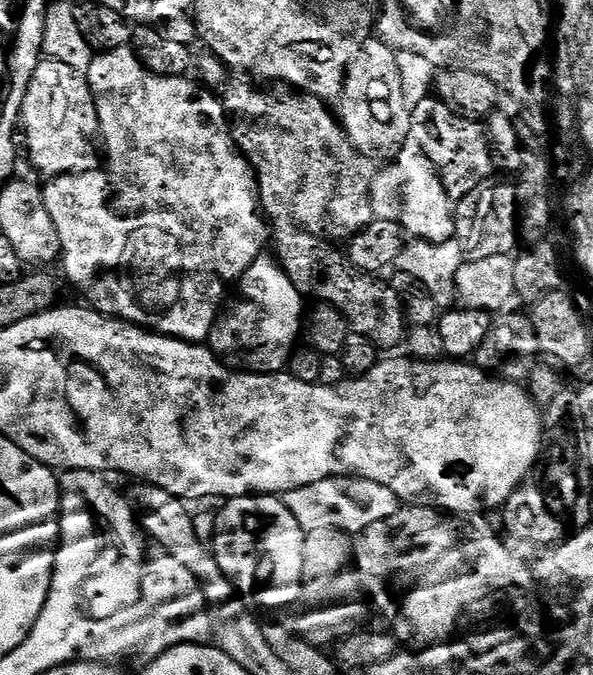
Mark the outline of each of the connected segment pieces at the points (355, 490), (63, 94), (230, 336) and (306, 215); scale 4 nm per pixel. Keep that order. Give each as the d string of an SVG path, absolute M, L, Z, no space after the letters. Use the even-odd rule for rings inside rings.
M335 476L298 490L283 493L282 499L286 510L298 518L298 526L305 534L314 530L342 530L349 534L359 534L366 526L390 518L402 506L394 490L386 490L378 482L363 480L360 476Z
M41 59L40 65L30 78L30 86L26 90L26 98L22 102L20 120L22 121L22 132L24 128L24 136L28 139L27 159L32 167L45 177L70 176L74 172L91 172L97 167L96 148L98 152L98 141L101 139L101 134L96 103L87 79L70 66L66 66L66 62Z
M262 254L244 271L235 285L236 305L225 311L210 330L206 341L221 360L240 370L275 374L285 367L302 332L306 300L284 273L275 255Z
M248 84L227 85L228 93L223 93L222 103L225 113L230 121L232 141L235 142L240 155L244 156L252 169L256 172L256 182L260 189L260 203L262 212L269 221L277 220L280 226L291 226L293 229L309 232L329 242L347 241L355 232L362 231L368 224L371 224L374 217L372 214L372 184L376 181L378 171L377 161L371 160L369 156L363 156L354 145L348 141L348 136L340 126L331 108L319 100L316 96L309 96L308 93L299 91L287 86L268 86L264 88L251 88Z

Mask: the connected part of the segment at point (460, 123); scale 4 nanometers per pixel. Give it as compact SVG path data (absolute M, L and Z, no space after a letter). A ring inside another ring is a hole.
M436 99L418 102L418 106L412 109L410 140L413 145L416 143L420 147L417 149L440 173L449 200L459 202L500 174L495 172L510 167L516 160L516 151L521 151L522 145L517 137L517 125L512 125L506 117L492 114L486 122L464 120L447 103L444 105Z

